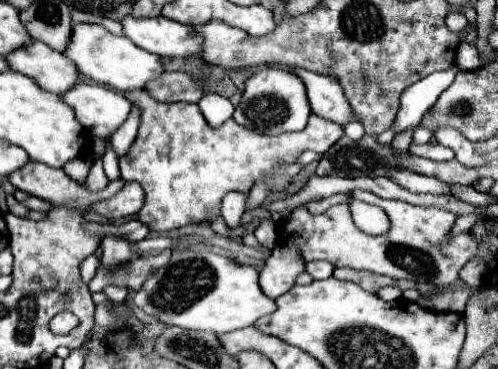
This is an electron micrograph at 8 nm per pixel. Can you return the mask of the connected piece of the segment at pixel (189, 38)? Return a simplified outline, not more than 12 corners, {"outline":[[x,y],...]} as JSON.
{"outline":[[126,16],[124,36],[158,56],[196,56],[202,38],[164,16]]}

